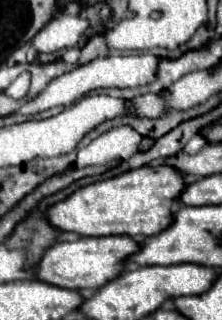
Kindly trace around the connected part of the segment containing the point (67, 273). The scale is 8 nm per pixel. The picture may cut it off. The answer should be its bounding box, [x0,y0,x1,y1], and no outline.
[35,237,137,289]

